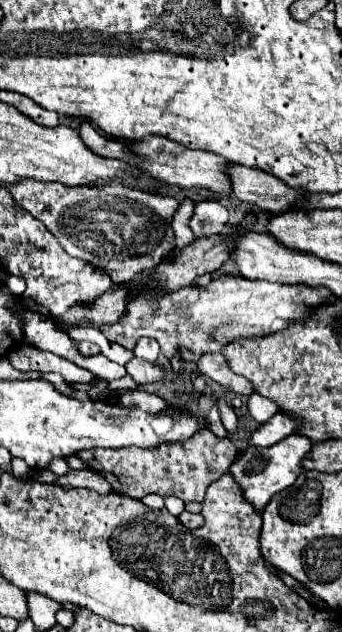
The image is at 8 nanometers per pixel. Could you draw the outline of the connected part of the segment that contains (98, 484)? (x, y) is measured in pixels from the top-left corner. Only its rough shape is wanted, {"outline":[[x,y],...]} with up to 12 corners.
{"outline":[[69,471],[55,485],[111,491],[109,483],[93,471]]}

